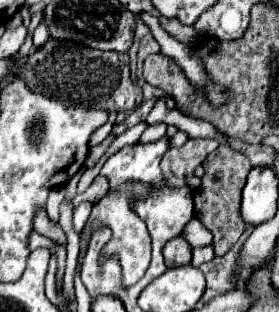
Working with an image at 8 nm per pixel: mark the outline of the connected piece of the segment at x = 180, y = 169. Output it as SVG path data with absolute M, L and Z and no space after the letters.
M189 138L183 146L171 148L161 160L161 170L167 186L171 188L187 186L187 178L195 176L195 168L201 166L209 152L215 150L217 146L219 146L217 140Z

